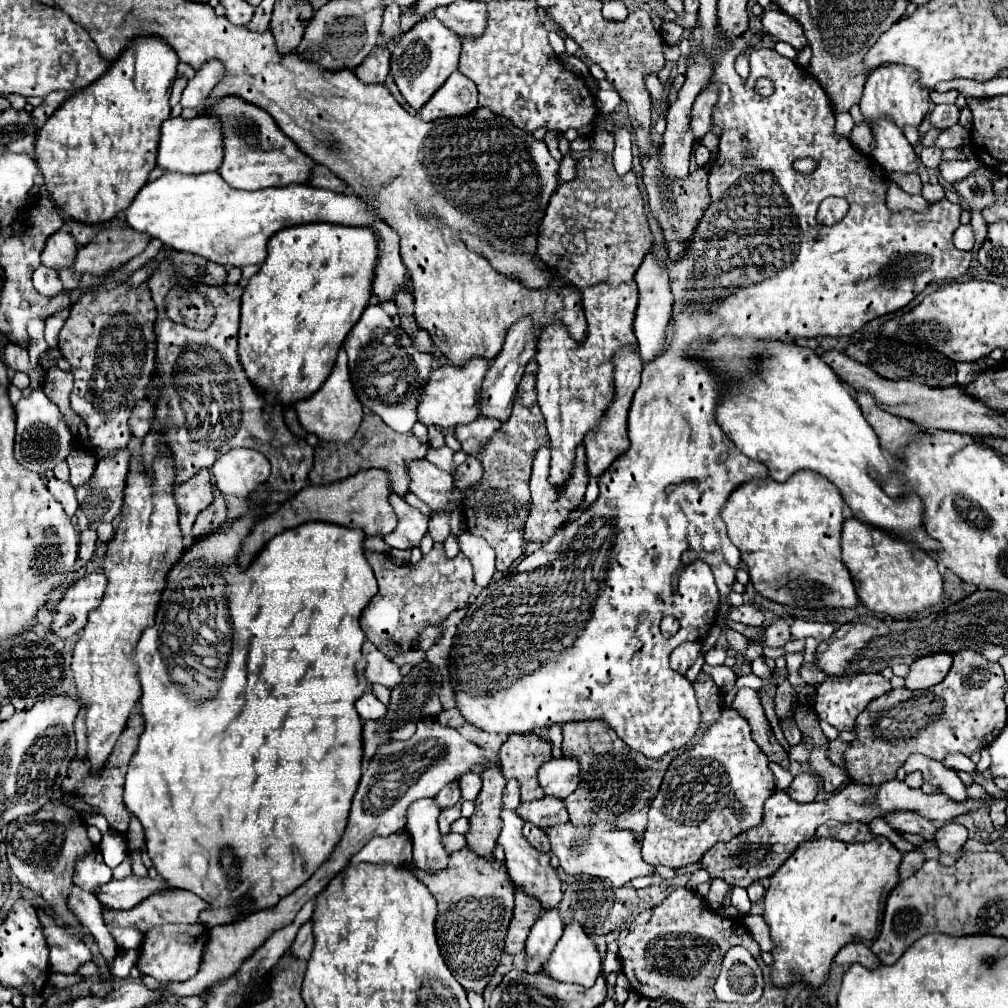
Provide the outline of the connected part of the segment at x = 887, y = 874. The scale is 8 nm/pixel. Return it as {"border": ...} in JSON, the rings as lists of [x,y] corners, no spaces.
{"border":[[[881,837],[881,841],[873,839],[873,841],[867,841],[867,843],[843,843],[843,841],[837,841],[837,839],[813,839],[813,841],[809,841],[809,845],[801,845],[799,853],[793,853],[793,857],[789,857],[789,861],[785,861],[785,865],[781,865],[781,869],[777,869],[777,873],[771,877],[771,885],[767,887],[767,893],[763,897],[763,907],[765,907],[763,909],[763,919],[771,929],[771,941],[773,941],[773,949],[771,949],[771,955],[773,955],[771,981],[773,981],[773,985],[781,987],[781,989],[789,989],[795,983],[803,983],[809,989],[817,989],[825,983],[831,961],[843,945],[855,943],[855,941],[863,941],[863,943],[873,941],[875,935],[877,935],[877,929],[879,929],[879,907],[885,905],[889,891],[893,889],[893,885],[897,885],[899,863],[901,863],[901,851],[897,851],[891,845],[891,841],[885,839],[885,837]]]}

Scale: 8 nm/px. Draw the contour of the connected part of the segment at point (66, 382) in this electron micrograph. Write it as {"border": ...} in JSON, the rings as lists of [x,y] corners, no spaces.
{"border":[[[51,363],[41,391],[59,407],[63,415],[71,415],[71,407],[69,407],[71,389],[73,389],[73,373],[61,371],[55,367],[55,363]]]}

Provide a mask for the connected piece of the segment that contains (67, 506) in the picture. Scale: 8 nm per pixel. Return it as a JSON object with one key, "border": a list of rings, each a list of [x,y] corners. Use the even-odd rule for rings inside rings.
{"border":[[[53,477],[53,479],[49,479],[47,487],[49,487],[51,495],[63,505],[65,513],[67,513],[69,517],[73,517],[75,511],[77,511],[77,497],[75,497],[75,489],[71,487],[71,483]]]}

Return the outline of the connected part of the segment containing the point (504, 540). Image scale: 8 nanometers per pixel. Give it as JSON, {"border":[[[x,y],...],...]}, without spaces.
{"border":[[[531,361],[525,367],[521,383],[517,387],[517,395],[513,401],[511,417],[501,423],[499,431],[489,439],[485,449],[479,455],[483,463],[483,477],[479,479],[477,489],[463,499],[463,515],[467,523],[467,531],[473,535],[481,535],[495,549],[497,555],[497,571],[507,571],[527,547],[527,539],[523,535],[525,521],[529,515],[529,473],[533,465],[533,457],[541,445],[549,441],[545,429],[545,417],[537,403],[537,361]]]}

